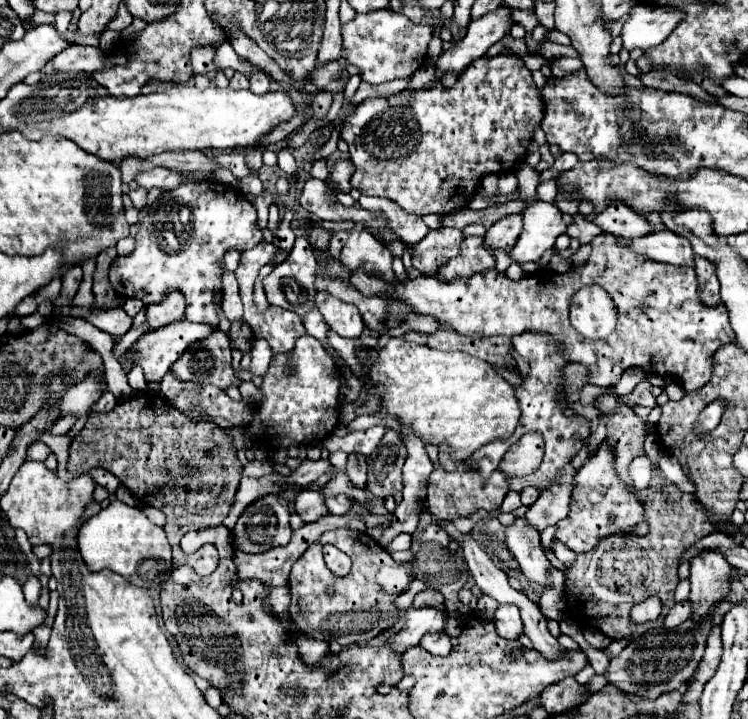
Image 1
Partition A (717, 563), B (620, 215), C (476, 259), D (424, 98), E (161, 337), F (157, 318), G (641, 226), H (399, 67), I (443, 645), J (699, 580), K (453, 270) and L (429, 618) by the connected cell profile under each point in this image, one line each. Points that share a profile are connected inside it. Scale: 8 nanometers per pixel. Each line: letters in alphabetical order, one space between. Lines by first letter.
A J
B G
C K
D
E
F
H
I
L

